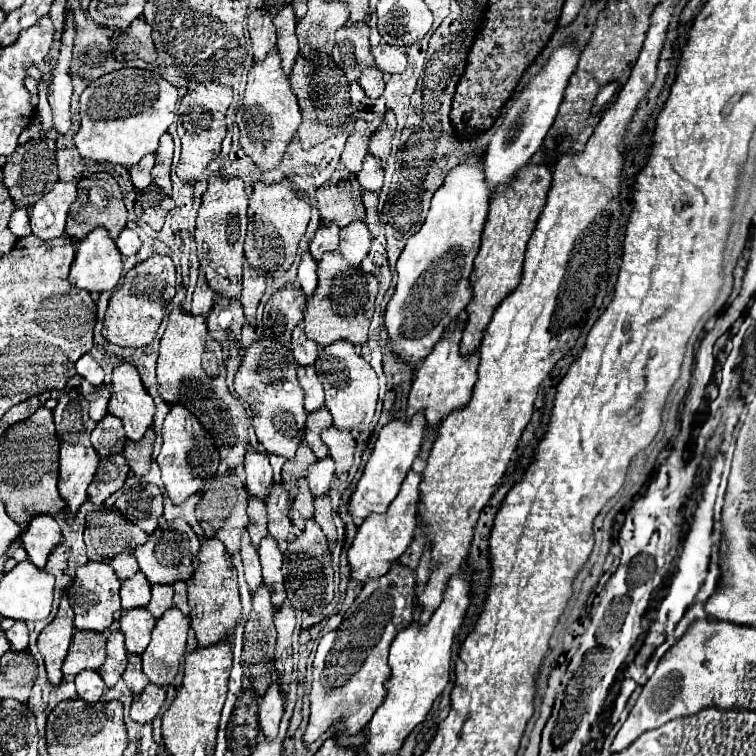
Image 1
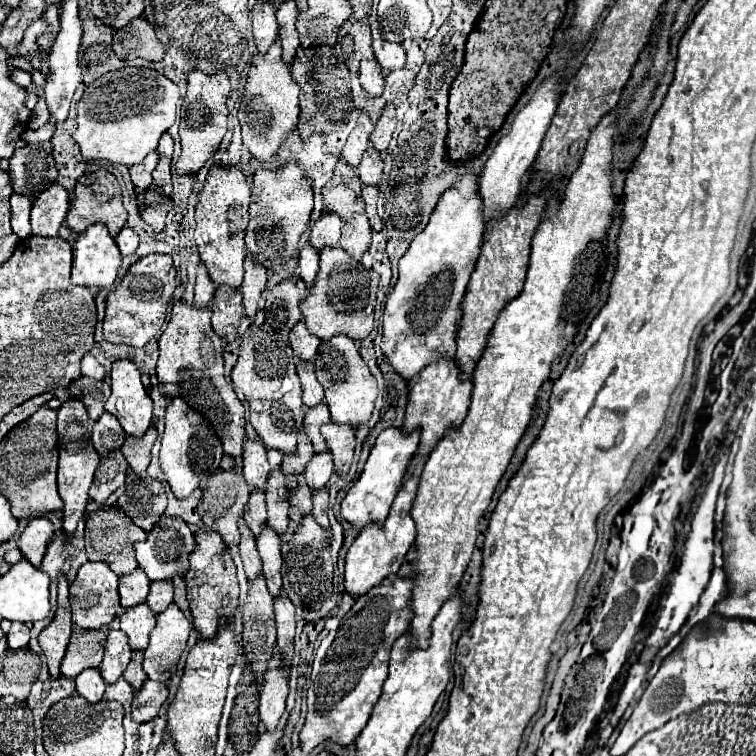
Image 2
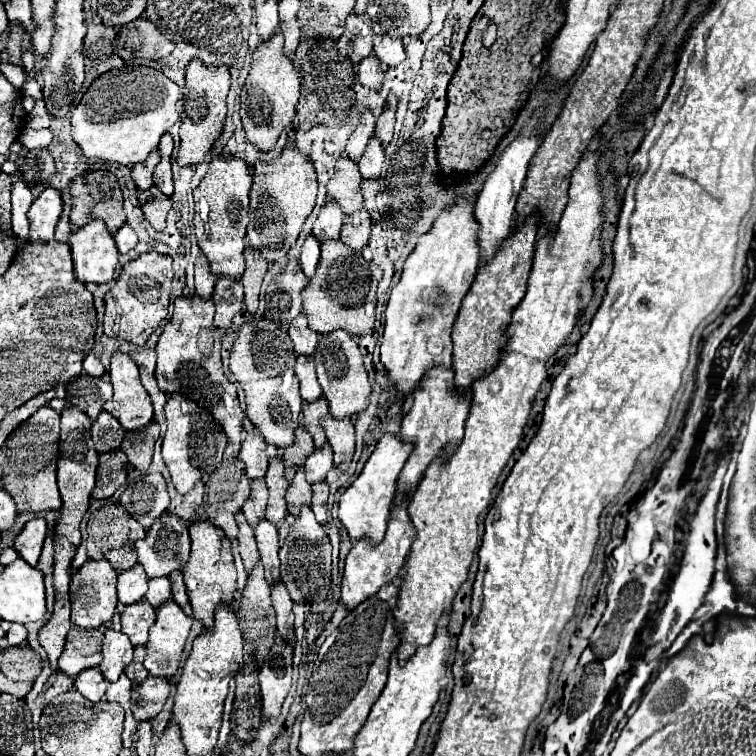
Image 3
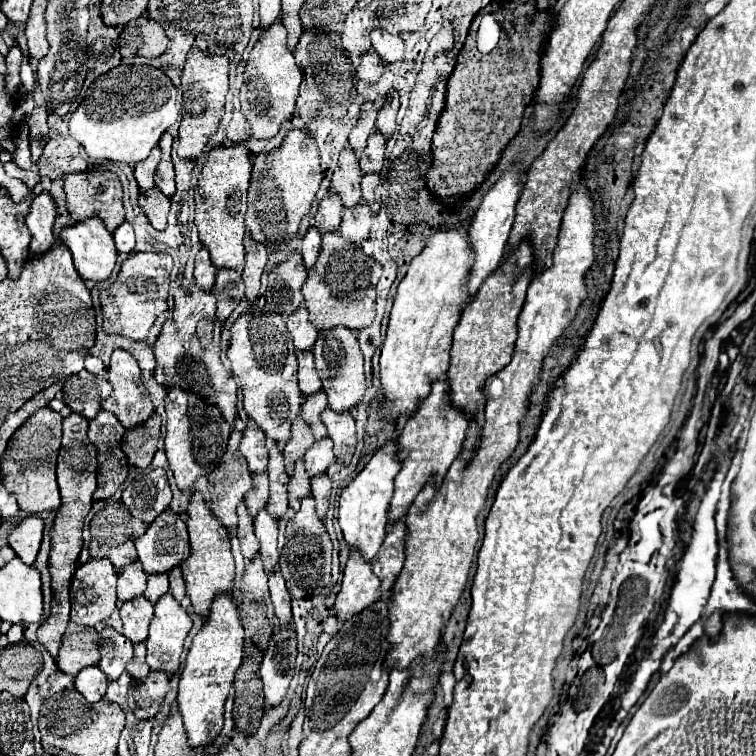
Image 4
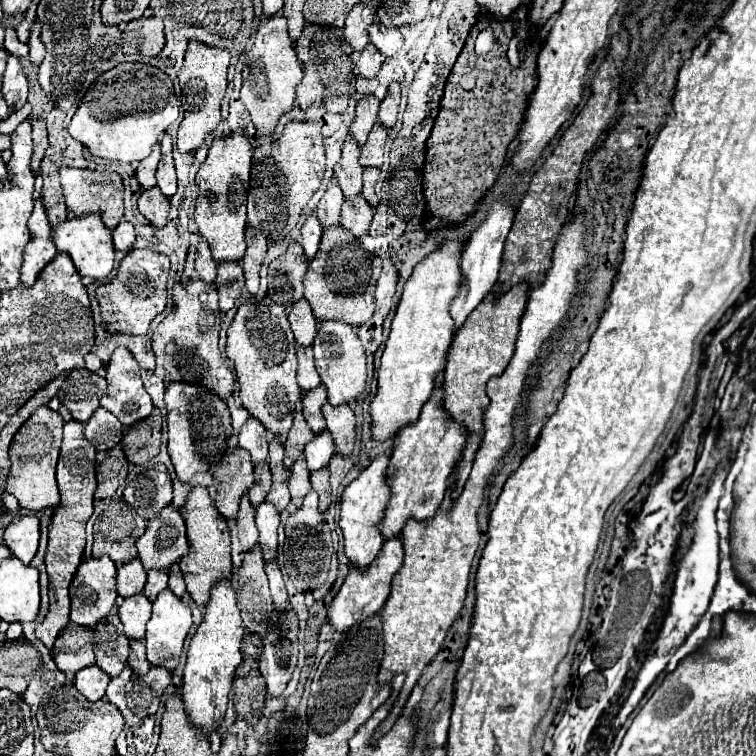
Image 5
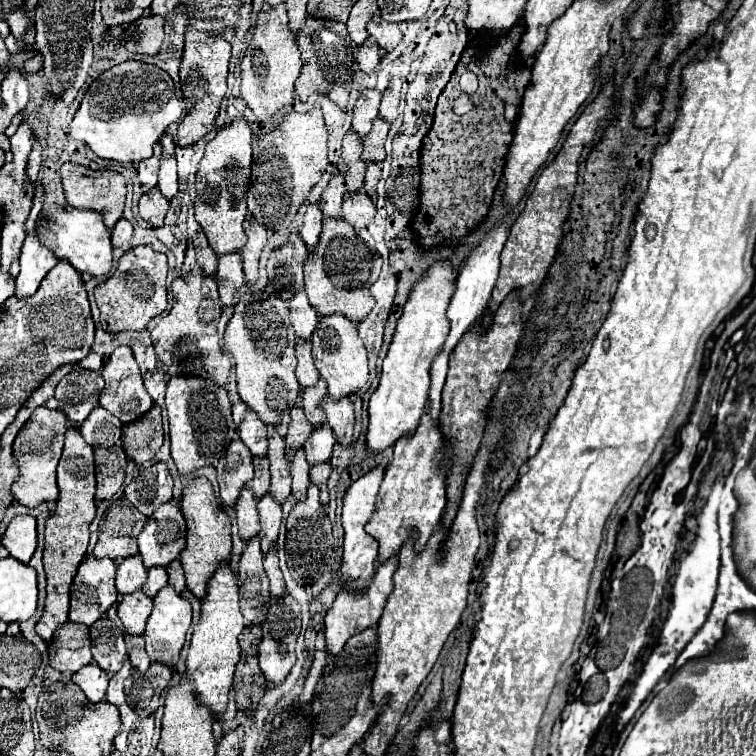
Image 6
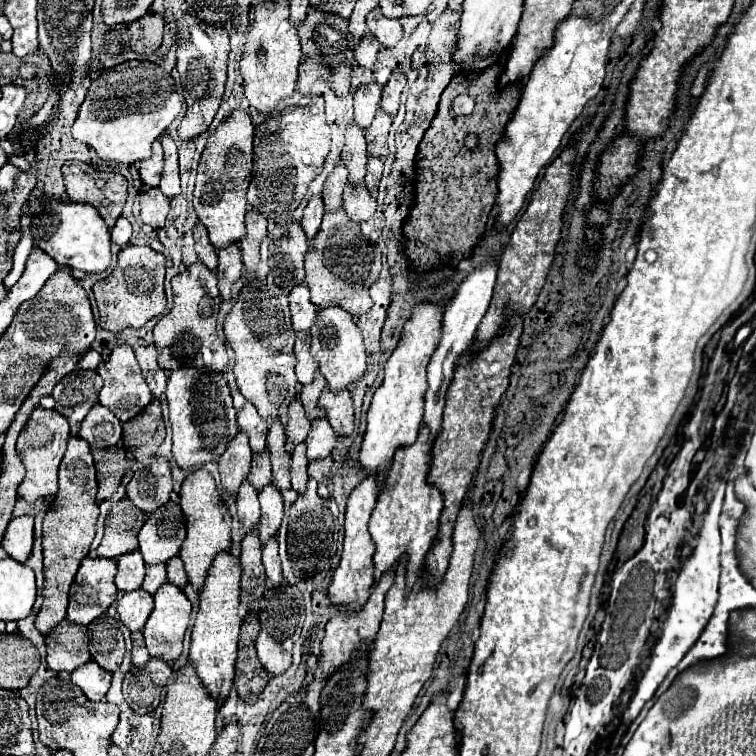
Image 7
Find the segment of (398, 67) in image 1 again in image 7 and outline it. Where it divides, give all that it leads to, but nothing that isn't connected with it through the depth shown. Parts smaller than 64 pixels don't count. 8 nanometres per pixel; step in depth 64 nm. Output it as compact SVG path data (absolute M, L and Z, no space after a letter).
M374 8L368 18L366 18L366 24L370 28L370 32L380 40L382 46L386 48L394 48L400 38L402 38L402 26L400 26L400 20L396 18L384 18L384 14L380 12L380 8Z

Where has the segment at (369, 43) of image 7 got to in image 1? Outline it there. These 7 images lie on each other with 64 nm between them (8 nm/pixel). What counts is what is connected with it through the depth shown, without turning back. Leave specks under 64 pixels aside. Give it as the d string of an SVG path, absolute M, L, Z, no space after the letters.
M362 64L362 76L360 76L360 86L370 98L378 98L384 92L384 74L376 66L366 66Z

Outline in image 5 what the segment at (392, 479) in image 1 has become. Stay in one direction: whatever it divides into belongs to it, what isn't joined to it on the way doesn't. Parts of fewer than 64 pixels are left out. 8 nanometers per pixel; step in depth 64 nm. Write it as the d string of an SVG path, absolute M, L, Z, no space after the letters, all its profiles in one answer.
M380 454L356 480L352 480L340 502L340 528L344 534L344 554L350 560L350 566L356 570L366 570L374 558L378 556L384 540L380 536L378 524L384 516L384 508L388 504L388 484L386 484L386 468L388 468L388 456Z

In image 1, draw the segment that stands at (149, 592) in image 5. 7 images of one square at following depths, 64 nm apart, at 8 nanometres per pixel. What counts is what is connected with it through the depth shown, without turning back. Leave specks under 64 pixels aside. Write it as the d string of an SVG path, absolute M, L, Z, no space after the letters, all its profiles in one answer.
M154 584L152 586L152 600L146 606L154 618L160 618L168 608L172 608L172 596L174 588L170 584Z

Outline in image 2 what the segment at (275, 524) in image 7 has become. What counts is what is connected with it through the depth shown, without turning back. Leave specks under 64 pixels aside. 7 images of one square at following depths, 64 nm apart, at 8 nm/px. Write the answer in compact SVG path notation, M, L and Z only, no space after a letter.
M264 526L262 532L256 536L256 542L258 542L258 552L260 552L260 558L264 564L264 578L268 582L268 590L276 598L282 592L280 536L272 528Z

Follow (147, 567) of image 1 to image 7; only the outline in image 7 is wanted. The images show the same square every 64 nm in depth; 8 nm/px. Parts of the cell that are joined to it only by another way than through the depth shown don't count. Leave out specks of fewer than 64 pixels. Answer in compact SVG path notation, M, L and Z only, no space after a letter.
M168 502L148 514L146 524L138 532L140 552L146 564L164 564L180 552L186 538L186 522L180 506Z

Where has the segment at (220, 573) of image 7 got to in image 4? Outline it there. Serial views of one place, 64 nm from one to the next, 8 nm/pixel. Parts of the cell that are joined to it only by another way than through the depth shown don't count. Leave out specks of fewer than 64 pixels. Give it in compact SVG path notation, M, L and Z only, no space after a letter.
M218 592L216 598L212 600L210 614L204 626L192 640L178 688L178 708L184 718L188 740L194 748L208 748L210 742L214 742L214 738L222 730L224 702L234 682L234 674L242 662L242 642L244 642L244 628L240 624L232 594Z

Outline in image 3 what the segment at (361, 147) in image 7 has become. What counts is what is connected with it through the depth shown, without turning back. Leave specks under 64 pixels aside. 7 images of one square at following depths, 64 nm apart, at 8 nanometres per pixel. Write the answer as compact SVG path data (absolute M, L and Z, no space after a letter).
M348 156L338 158L336 172L328 182L328 198L336 200L344 214L352 214L364 206L364 198L360 194L362 176L358 172L358 164Z

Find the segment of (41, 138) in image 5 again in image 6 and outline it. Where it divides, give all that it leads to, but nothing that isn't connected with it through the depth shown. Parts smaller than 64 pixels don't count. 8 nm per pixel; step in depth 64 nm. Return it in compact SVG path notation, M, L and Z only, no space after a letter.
M36 138L34 148L32 148L32 152L30 152L30 158L28 158L28 166L26 166L28 182L32 182L32 184L34 184L34 182L36 182L36 178L38 178L40 162L42 162L42 146L40 146L40 142L38 142L38 138Z

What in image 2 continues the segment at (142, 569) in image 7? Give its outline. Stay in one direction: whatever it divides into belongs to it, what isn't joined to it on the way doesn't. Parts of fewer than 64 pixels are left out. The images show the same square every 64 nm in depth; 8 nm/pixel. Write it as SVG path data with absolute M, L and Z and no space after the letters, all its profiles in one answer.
M136 568L132 574L126 574L126 576L120 578L118 594L120 594L120 604L124 608L146 602L148 592L150 592L150 580L146 578L144 570Z

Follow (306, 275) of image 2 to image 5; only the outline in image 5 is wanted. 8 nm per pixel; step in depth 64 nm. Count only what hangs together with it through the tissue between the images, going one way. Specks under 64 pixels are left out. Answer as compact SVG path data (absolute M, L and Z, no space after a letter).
M308 212L308 218L300 230L300 244L308 256L308 260L312 260L316 256L318 244L320 244L320 236L322 236L322 228L320 228L320 220L316 218L314 212Z

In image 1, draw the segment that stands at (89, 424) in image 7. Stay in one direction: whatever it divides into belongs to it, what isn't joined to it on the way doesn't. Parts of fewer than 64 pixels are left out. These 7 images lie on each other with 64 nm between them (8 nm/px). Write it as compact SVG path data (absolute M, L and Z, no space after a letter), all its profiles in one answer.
M106 414L94 428L92 432L92 444L96 448L96 452L100 456L110 456L110 454L118 454L122 452L126 442L126 434L124 428L120 424L120 418Z

